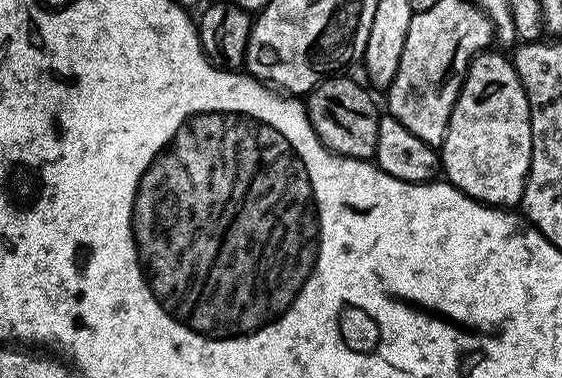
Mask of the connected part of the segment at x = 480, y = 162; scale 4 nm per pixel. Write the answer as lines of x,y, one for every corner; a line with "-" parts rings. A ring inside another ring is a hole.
493,51
480,52
469,63
439,155
444,179
472,200
517,206
525,192
533,149
529,103
512,59

